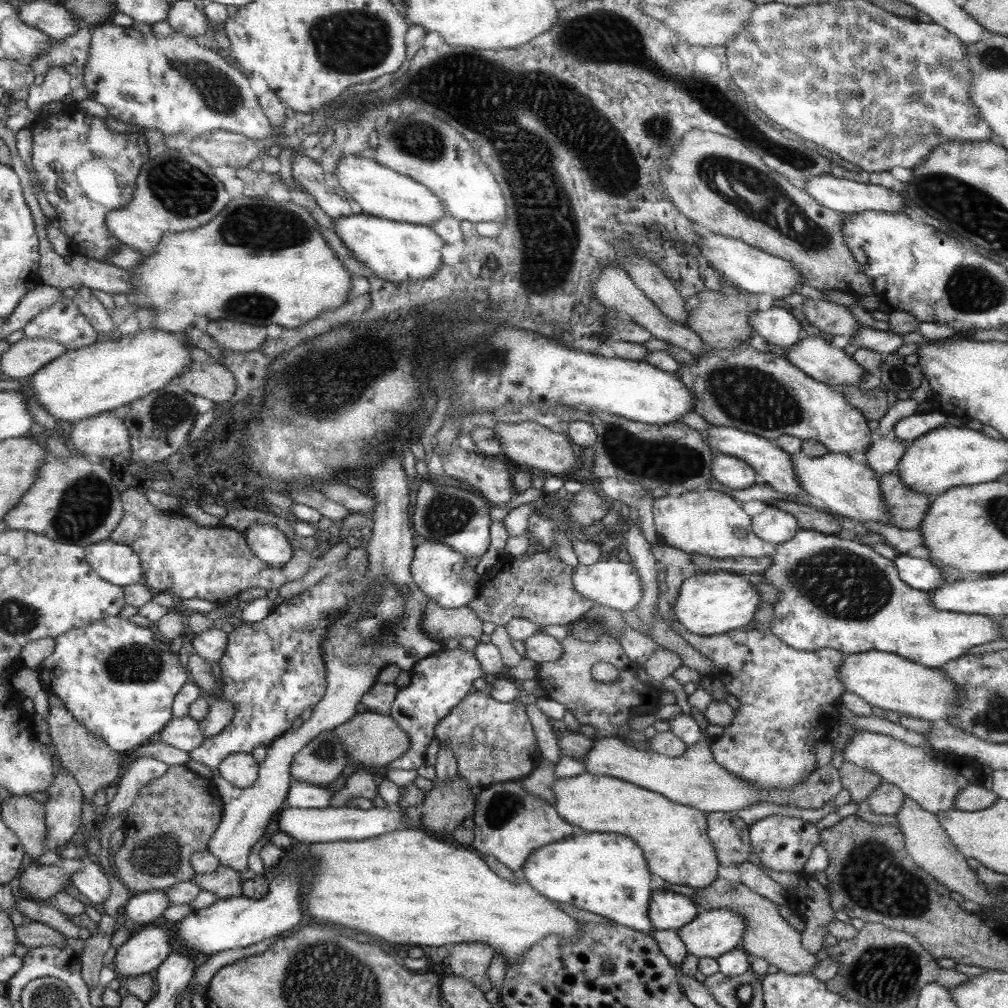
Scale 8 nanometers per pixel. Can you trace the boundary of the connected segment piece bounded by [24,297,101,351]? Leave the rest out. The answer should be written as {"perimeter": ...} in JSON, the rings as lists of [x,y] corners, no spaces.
{"perimeter":[[[65,297],[57,305],[35,316],[24,331],[25,337],[59,341],[67,345],[70,351],[91,346],[101,340],[100,334],[77,303]]]}

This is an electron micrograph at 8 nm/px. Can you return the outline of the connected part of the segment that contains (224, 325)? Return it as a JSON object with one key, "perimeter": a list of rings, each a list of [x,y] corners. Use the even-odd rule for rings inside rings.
{"perimeter":[[[226,320],[209,322],[206,333],[221,347],[241,352],[258,349],[268,337],[266,327]]]}

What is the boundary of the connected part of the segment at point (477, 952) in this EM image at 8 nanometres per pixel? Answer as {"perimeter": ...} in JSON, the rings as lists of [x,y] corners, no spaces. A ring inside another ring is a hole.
{"perimeter":[[[465,942],[455,945],[451,953],[447,954],[447,960],[453,975],[465,977],[481,992],[487,992],[492,987],[485,970],[492,956],[492,949],[487,944]]]}

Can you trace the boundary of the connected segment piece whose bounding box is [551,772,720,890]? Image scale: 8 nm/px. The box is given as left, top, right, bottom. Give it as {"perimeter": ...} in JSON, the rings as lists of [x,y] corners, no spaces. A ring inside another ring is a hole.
{"perimeter":[[[587,772],[556,779],[551,791],[555,795],[553,805],[561,819],[576,826],[580,832],[583,830],[584,833],[601,832],[632,837],[640,845],[641,851],[645,852],[644,859],[648,863],[649,873],[657,875],[663,881],[699,890],[717,879],[720,861],[717,860],[716,848],[713,848],[712,841],[709,840],[707,815],[700,809],[677,804],[676,801],[671,801],[660,793],[651,792],[626,780]]]}

